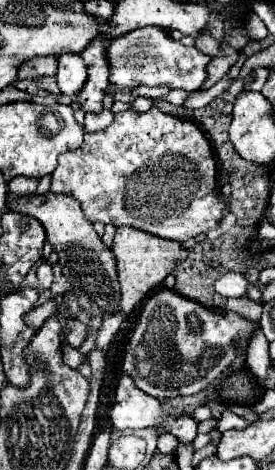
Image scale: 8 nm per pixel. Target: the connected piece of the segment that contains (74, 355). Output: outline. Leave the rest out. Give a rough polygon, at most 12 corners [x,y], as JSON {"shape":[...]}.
{"shape":[[61,334],[64,362],[77,370],[87,356],[71,347]]}

